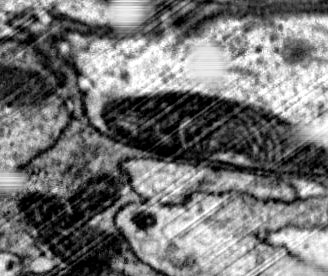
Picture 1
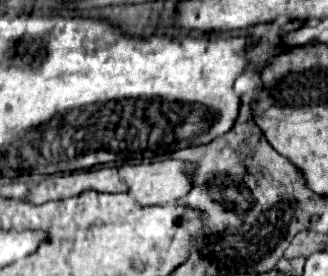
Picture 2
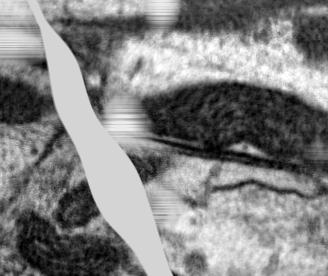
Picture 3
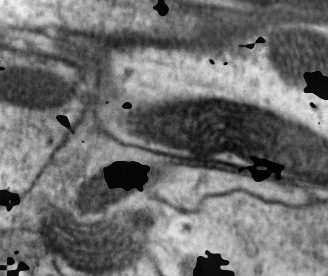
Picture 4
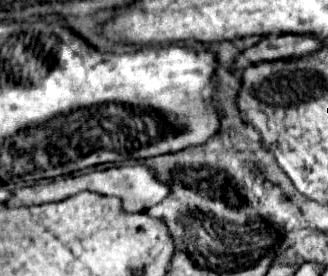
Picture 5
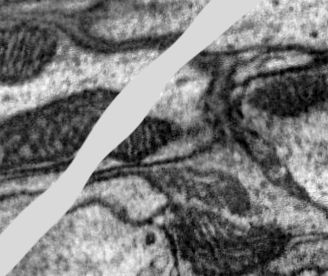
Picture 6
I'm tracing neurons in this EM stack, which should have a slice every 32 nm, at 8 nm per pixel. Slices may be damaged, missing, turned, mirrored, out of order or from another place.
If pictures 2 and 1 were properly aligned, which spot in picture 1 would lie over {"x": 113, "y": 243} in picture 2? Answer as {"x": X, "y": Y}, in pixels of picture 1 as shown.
{"x": 214, "y": 243}

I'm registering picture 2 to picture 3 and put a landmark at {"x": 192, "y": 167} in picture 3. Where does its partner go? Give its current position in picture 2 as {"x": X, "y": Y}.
{"x": 148, "y": 176}

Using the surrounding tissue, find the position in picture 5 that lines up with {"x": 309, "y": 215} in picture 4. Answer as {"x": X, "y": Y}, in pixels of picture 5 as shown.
{"x": 18, "y": 215}

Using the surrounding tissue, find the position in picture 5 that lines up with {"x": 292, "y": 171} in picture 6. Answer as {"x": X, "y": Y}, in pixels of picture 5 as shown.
{"x": 278, "y": 157}

